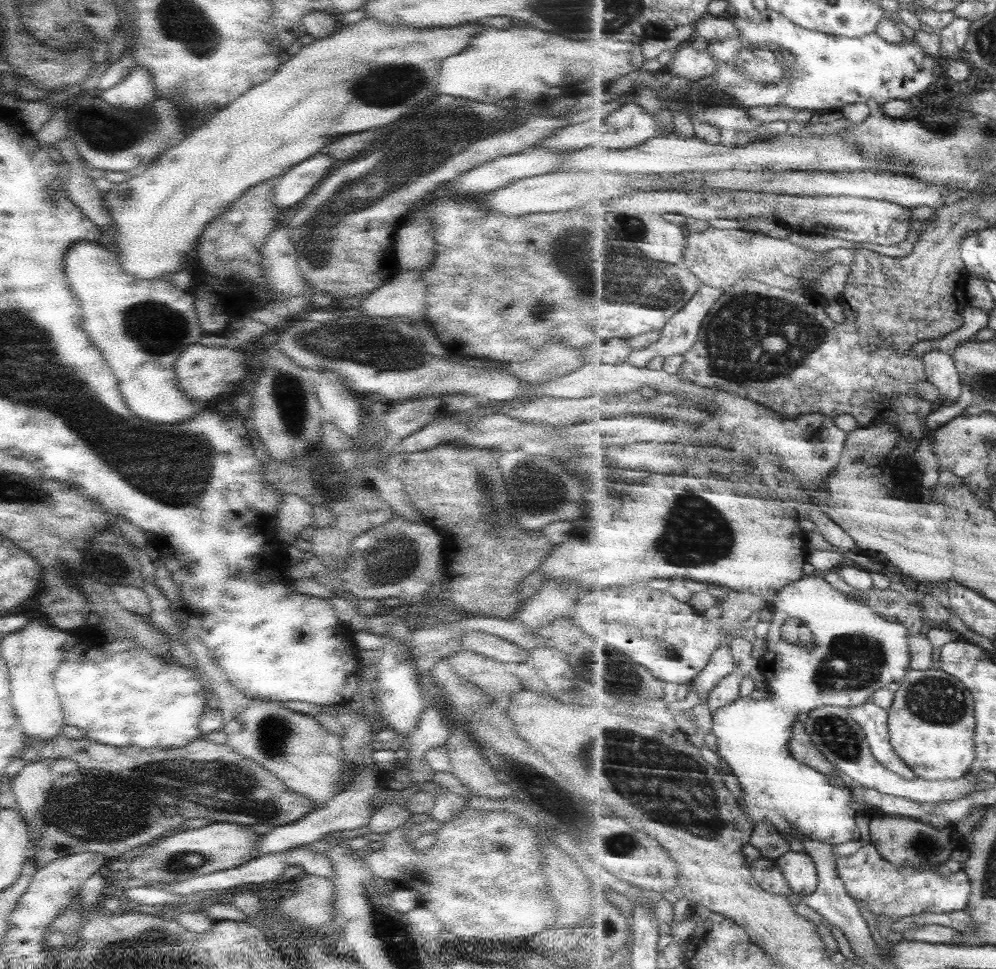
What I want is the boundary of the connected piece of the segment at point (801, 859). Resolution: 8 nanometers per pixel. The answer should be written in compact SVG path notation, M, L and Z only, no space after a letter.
M783 849L775 857L775 861L794 894L813 894L817 890L817 868L813 857L807 852Z

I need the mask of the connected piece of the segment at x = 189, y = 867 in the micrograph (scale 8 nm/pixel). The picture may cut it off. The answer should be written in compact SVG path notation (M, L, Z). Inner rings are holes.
M212 822L203 828L177 832L168 838L161 838L149 844L143 848L139 856L128 861L129 878L141 880L146 887L160 887L163 884L175 884L181 880L189 880L193 876L207 876L207 874L235 868L254 858L255 851L257 851L255 848L257 839L259 835L255 834L250 827L229 822ZM187 852L195 852L205 858L188 857Z

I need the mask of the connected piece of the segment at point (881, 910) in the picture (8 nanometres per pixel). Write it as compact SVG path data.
M869 844L853 856L837 860L841 881L855 899L865 901L873 914L888 914L897 920L925 912L951 913L967 909L972 893L971 880L961 869L957 873L941 874L937 869L899 868L891 864L878 849Z

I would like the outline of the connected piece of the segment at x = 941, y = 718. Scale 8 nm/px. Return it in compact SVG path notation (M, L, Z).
M940 668L911 670L899 682L889 712L895 752L925 780L962 779L975 762L975 702L963 681Z

